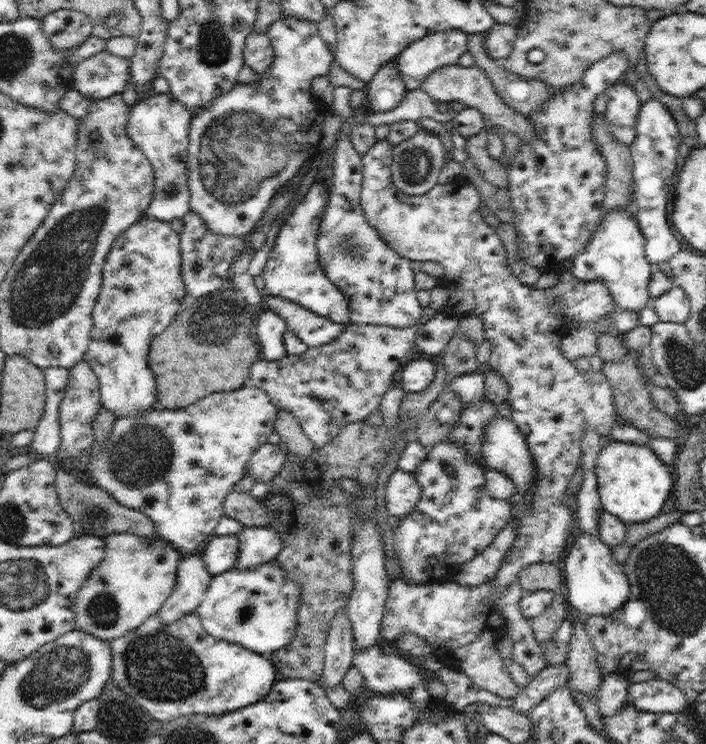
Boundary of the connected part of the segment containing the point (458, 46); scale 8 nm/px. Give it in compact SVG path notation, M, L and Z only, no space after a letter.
M455 29L430 33L406 46L394 60L407 90L420 88L434 70L457 64L468 50L468 38L462 30Z

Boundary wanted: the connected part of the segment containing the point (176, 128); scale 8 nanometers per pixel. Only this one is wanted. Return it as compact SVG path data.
M170 91L154 96L132 106L126 123L128 138L142 150L154 170L154 196L146 215L154 219L172 221L190 212L190 191L187 180L189 128L193 114L176 100Z

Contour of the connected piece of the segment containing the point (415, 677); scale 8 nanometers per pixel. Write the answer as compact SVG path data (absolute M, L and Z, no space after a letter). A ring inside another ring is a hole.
M378 643L353 655L353 665L377 696L409 694L420 682L421 676L411 661L400 656L386 654Z

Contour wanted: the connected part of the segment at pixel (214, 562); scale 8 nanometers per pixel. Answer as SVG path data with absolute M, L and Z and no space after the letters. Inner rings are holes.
M215 534L202 553L206 569L212 576L232 569L238 562L238 550L240 541L237 534L224 536Z

